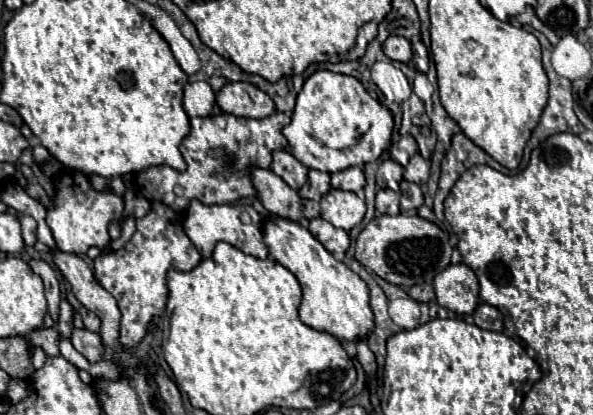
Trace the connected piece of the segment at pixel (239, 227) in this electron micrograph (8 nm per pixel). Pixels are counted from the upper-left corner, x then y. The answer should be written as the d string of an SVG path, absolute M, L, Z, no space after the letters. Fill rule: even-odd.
M193 200L185 212L183 228L203 258L211 256L217 242L229 242L231 246L241 248L245 254L251 254L261 260L265 260L269 256L269 250L263 242L263 218L253 206L239 206L239 204L205 206L199 200ZM243 216L247 216L247 220ZM239 242L241 242L241 246L239 246Z

